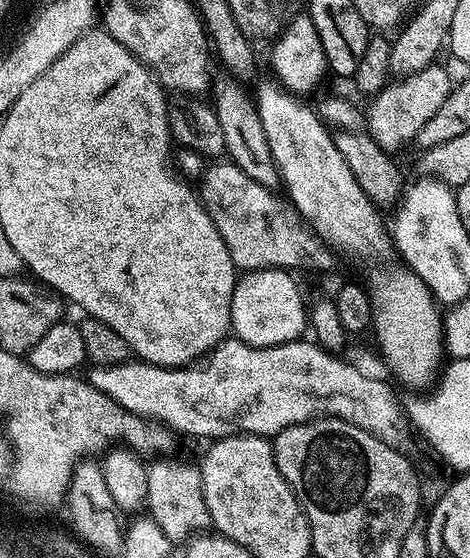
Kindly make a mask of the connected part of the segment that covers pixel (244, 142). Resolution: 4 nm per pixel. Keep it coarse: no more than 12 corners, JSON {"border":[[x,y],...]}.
{"border":[[228,72],[211,78],[211,105],[228,161],[281,186],[254,95]]}

